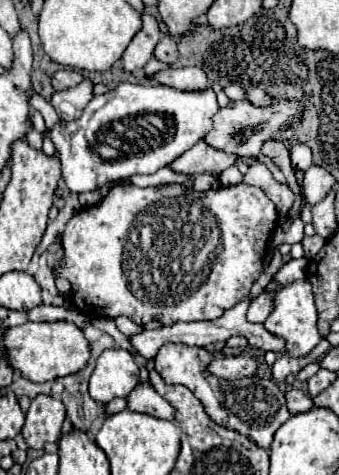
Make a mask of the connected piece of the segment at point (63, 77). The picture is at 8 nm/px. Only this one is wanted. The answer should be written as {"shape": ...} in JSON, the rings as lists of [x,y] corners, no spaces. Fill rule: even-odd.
{"shape":[[[61,69],[53,75],[51,79],[51,85],[55,91],[65,91],[65,89],[71,89],[75,85],[79,85],[85,77],[79,73],[79,71],[73,71],[73,69]]]}

